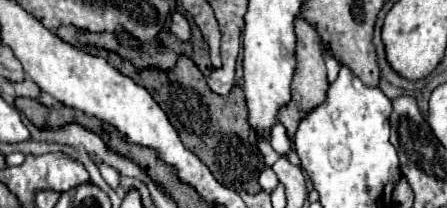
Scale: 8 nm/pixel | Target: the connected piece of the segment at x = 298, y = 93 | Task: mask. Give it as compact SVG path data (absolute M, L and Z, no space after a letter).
M302 17L296 19L296 73L292 77L292 99L288 101L288 105L284 105L284 109L280 109L278 113L278 121L284 123L288 137L294 137L294 131L300 123L300 119L314 107L318 107L324 97L326 97L326 89L328 89L328 81L326 81L326 67L324 67L324 55L322 55L322 45L320 45L320 37L316 33L316 29L306 23Z

